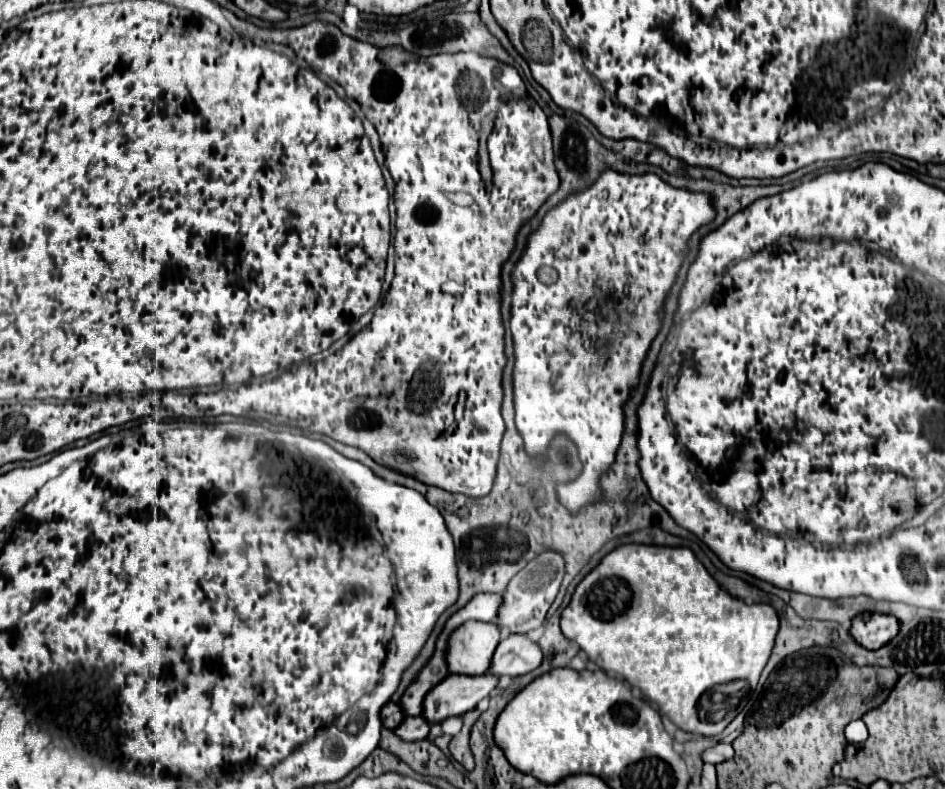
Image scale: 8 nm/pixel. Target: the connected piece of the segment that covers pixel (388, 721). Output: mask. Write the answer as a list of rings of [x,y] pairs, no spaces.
[[[389,702],[389,704],[385,706],[385,710],[381,710],[381,718],[383,718],[383,726],[387,726],[387,728],[395,730],[395,728],[403,722],[405,712],[403,712],[403,708],[401,708],[399,704]]]

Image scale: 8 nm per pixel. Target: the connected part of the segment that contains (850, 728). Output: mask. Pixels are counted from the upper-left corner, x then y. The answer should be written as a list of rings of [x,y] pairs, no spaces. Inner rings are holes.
[[[853,720],[845,728],[845,736],[847,736],[847,742],[851,742],[851,744],[865,742],[867,740],[867,726],[863,724],[863,720]]]

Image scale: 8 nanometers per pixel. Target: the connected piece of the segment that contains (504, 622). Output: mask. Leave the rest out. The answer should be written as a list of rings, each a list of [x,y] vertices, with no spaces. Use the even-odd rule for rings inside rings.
[[[545,550],[539,554],[539,558],[533,558],[511,582],[509,588],[503,594],[503,606],[499,610],[497,626],[507,628],[509,632],[529,632],[545,622],[545,614],[551,608],[561,580],[565,576],[565,558],[561,552],[555,550]]]

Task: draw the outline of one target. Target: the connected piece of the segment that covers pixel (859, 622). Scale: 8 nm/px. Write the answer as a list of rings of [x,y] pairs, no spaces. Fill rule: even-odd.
[[[859,614],[857,618],[853,618],[851,634],[861,646],[877,650],[893,640],[899,628],[899,620],[891,614]]]

